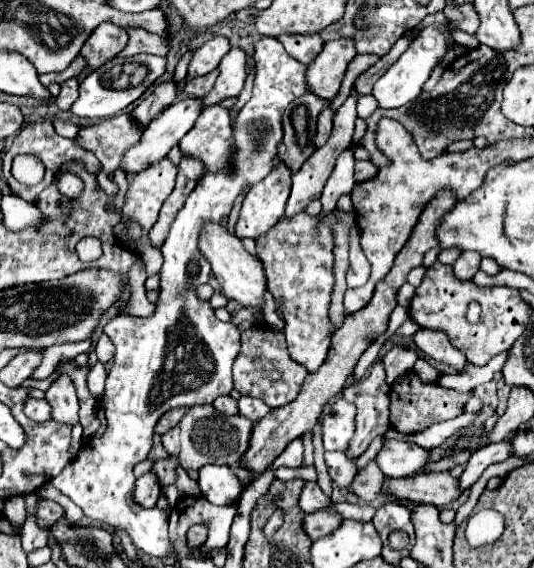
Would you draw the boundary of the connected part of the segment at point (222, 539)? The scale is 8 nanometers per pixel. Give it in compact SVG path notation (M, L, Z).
M185 497L185 499L193 499L193 501L201 501L201 521L205 521L209 525L209 537L207 541L201 545L201 549L209 551L209 549L219 549L219 547L227 547L229 541L229 529L233 523L233 517L237 513L237 505L213 505L209 501L205 501L205 497Z

